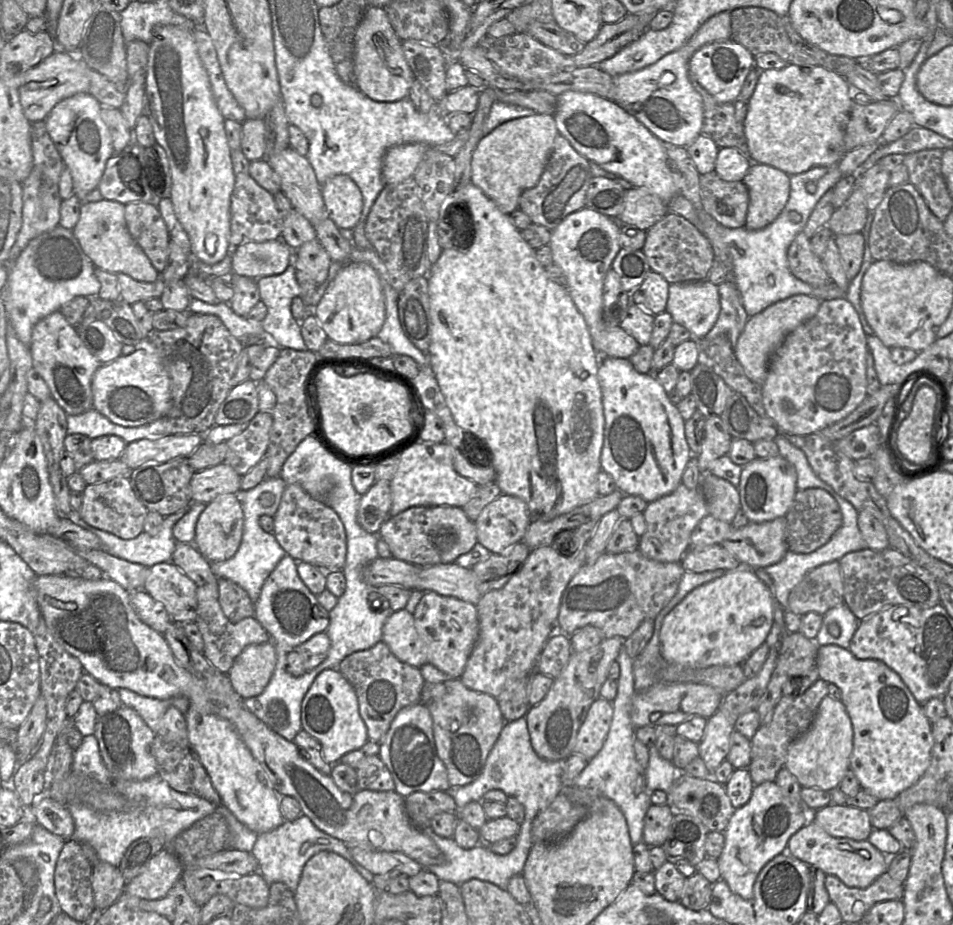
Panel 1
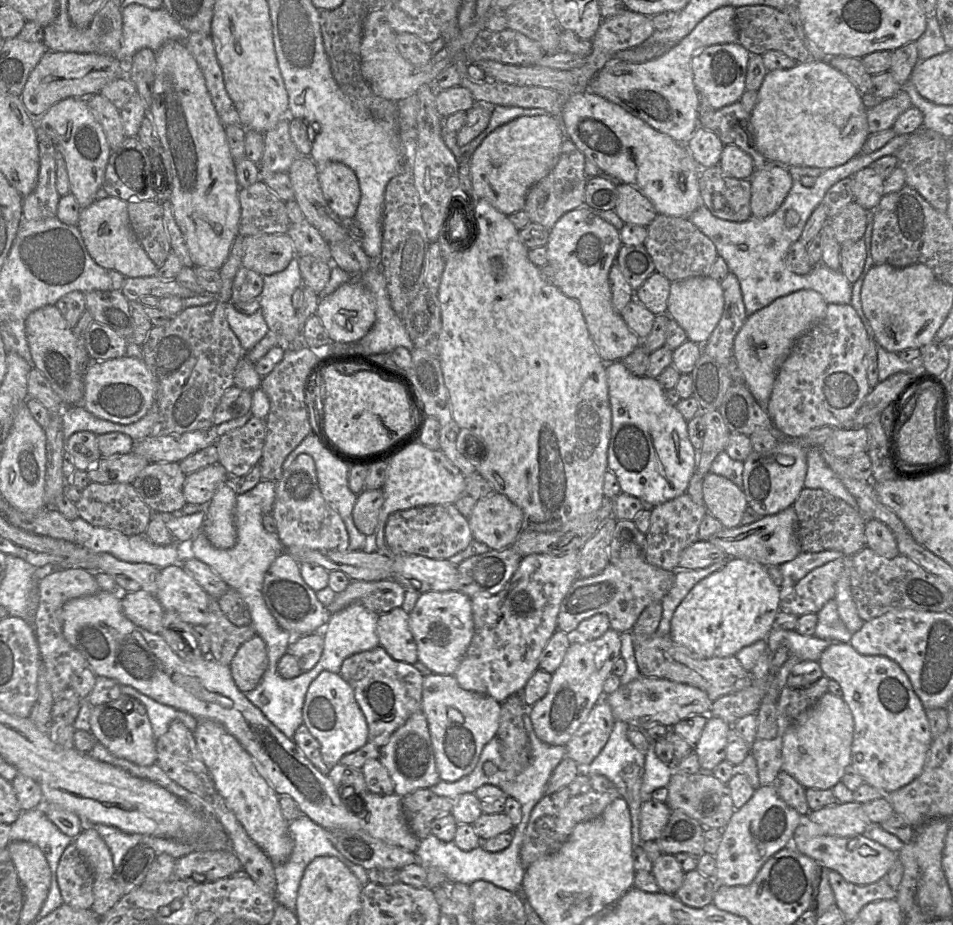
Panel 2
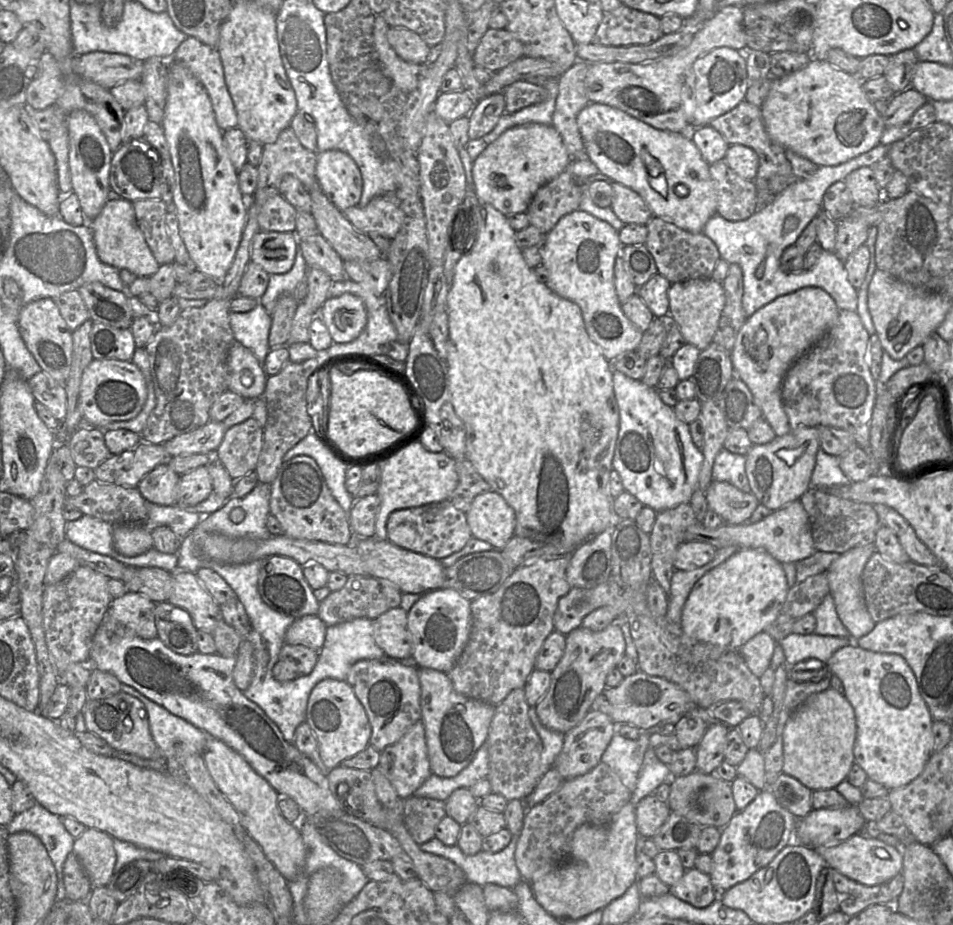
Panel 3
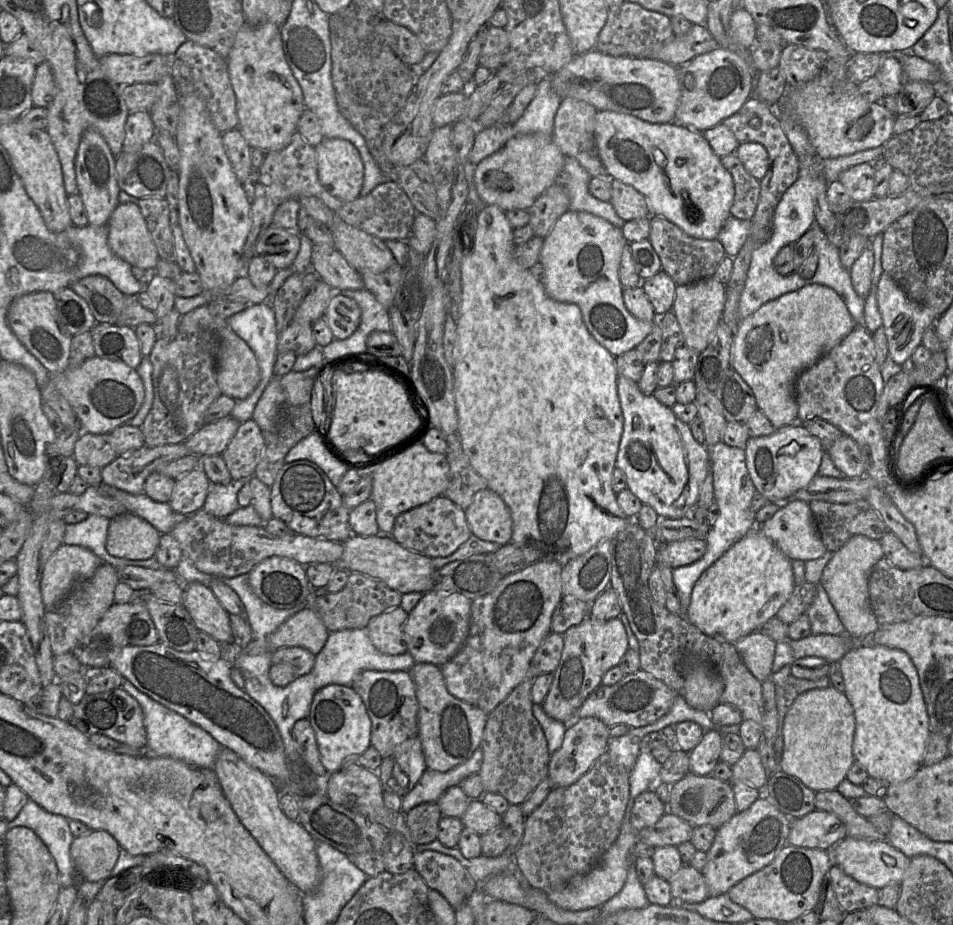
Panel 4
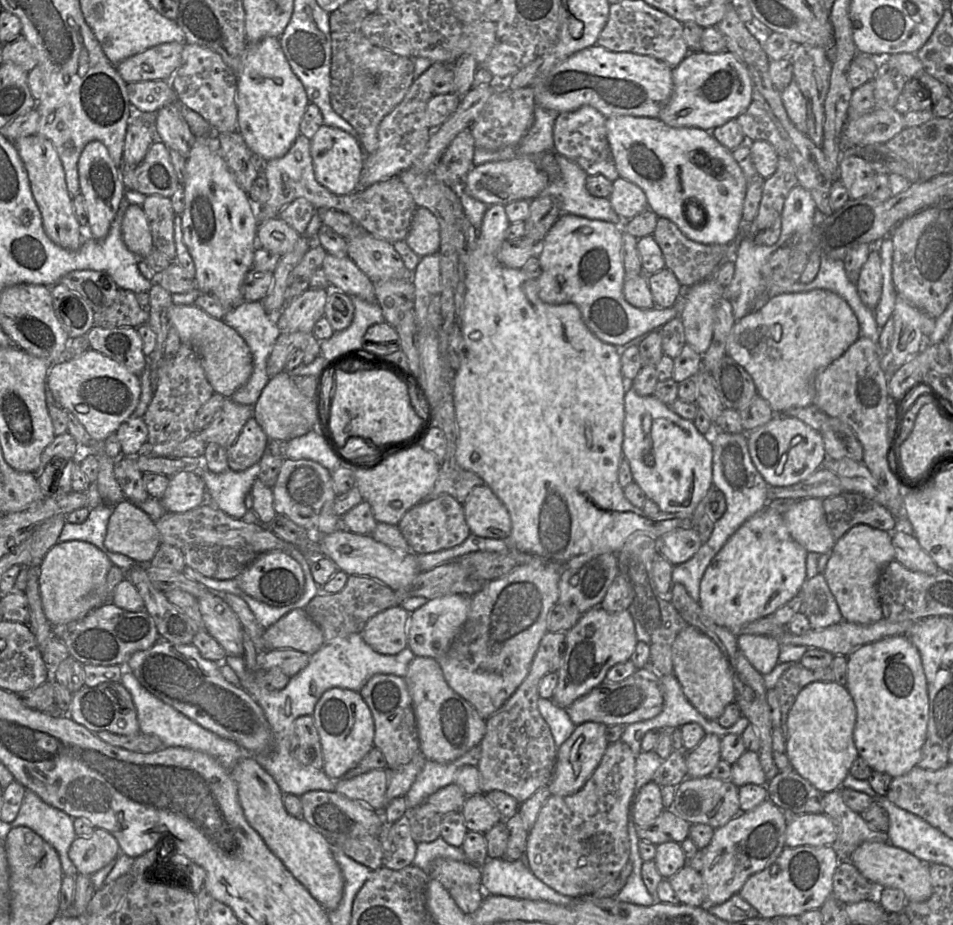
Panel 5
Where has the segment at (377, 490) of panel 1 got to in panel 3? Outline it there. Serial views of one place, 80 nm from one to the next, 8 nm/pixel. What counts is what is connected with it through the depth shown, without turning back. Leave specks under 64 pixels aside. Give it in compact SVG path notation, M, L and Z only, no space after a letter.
M377 494L355 499L349 513L349 524L355 539L375 536L376 515L379 505L380 499Z

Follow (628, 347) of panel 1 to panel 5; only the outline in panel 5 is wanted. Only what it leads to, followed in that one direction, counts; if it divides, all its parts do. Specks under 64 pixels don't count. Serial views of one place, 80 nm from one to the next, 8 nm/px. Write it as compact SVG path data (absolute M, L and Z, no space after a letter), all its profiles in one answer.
M562 213L540 244L537 257L542 269L538 280L540 299L551 305L575 304L589 330L602 342L619 349L635 339L642 339L652 331L660 330L668 321L678 317L681 311L683 302L681 296L677 303L666 309L656 306L639 309L626 302L623 295L626 276L622 259L622 228L613 223Z

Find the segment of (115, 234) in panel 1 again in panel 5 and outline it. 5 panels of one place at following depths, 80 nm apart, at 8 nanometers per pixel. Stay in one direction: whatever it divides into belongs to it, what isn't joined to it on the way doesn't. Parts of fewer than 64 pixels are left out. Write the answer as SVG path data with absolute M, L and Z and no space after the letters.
M130 204L127 207L121 232L127 248L139 258L146 258L154 249L147 217L140 205Z

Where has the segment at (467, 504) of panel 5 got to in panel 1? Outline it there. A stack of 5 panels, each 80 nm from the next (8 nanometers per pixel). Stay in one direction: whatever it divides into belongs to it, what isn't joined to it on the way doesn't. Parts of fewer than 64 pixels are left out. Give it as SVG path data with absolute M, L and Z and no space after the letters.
M501 493L483 508L474 524L477 542L499 554L521 542L530 524L529 509L522 499Z

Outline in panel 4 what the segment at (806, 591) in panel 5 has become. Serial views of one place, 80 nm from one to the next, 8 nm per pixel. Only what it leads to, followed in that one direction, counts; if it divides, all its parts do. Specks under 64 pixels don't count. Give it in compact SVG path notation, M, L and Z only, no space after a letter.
M821 583L817 584L815 598L806 614L810 620L811 633L830 635L843 635L846 633Z

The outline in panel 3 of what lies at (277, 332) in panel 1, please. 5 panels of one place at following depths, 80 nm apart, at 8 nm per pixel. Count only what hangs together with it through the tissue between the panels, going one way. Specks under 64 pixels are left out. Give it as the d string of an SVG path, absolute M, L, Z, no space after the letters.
M297 251L292 268L284 274L270 274L269 283L265 293L259 298L259 302L272 314L277 300L283 294L292 294L297 285L304 279L308 265L302 255L302 252Z

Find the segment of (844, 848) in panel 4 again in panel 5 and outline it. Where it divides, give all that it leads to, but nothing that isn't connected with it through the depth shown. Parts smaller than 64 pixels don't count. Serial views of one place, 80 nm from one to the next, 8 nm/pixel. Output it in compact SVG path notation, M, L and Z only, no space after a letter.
M864 842L851 853L848 860L877 889L900 889L910 902L926 901L932 894L930 864L903 849L894 847L889 842Z

